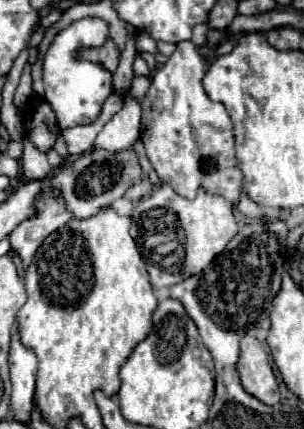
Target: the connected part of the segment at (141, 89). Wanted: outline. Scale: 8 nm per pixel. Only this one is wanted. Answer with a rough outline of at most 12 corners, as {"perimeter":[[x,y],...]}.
{"perimeter":[[135,77],[127,97],[141,99],[149,89],[147,77]]}

